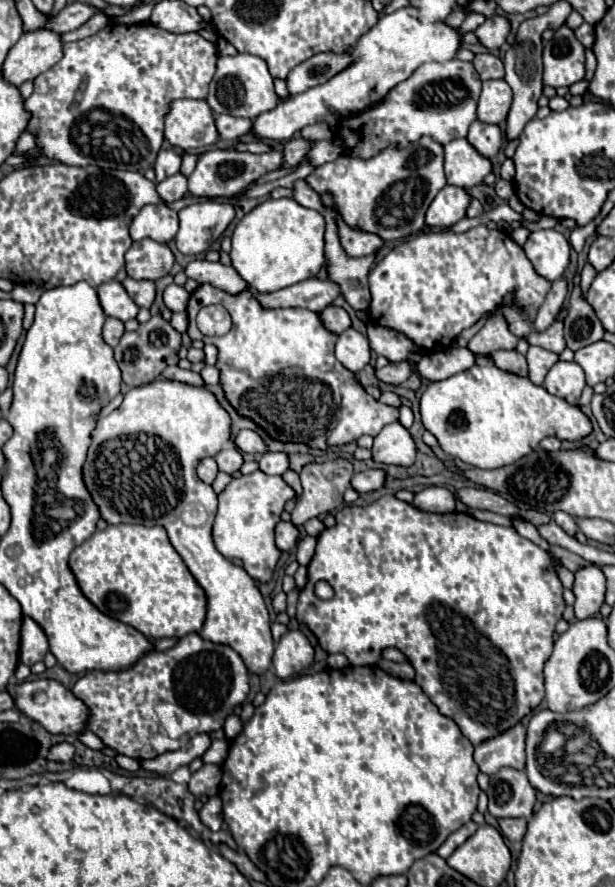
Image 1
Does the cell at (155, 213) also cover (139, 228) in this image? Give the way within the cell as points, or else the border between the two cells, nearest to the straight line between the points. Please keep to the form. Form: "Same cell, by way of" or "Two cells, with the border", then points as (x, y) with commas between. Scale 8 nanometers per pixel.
Same cell, by way of (144, 217)

